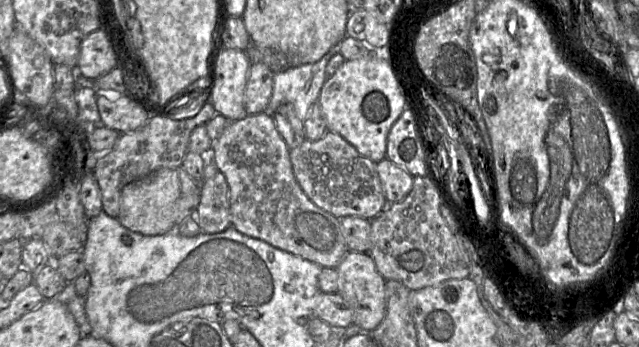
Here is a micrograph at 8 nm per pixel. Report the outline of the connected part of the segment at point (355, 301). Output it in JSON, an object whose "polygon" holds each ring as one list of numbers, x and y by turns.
{"polygon":[[349,251,336,268,339,275,338,292,353,311,353,324,366,331,379,326,386,314,386,279,379,273,367,252]]}

